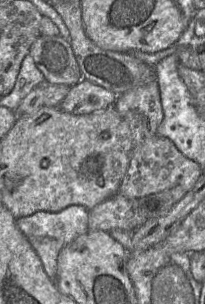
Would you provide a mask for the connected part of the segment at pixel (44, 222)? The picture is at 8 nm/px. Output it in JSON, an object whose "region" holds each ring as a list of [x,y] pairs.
{"region":[[[71,205],[59,212],[38,211],[16,219],[16,224],[38,255],[47,276],[55,280],[57,258],[61,249],[88,231],[88,210],[81,205]]]}

